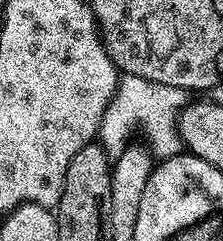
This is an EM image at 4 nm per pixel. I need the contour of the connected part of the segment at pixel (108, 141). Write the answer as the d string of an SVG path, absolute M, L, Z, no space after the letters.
M124 76L116 86L115 93L112 94L111 101L103 112L103 121L99 124L98 136L101 138L103 148L107 151L122 150L127 143L123 141L129 140L131 132L139 128L143 132L144 139L147 140L146 148L156 158L175 156L181 149L177 122L180 110L185 104L183 97L185 97L184 90L177 87L169 87L165 83L140 77Z

